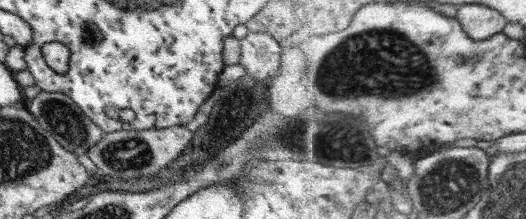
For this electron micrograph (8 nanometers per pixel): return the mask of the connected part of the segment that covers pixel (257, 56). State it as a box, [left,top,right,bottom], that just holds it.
[239,31,283,84]

